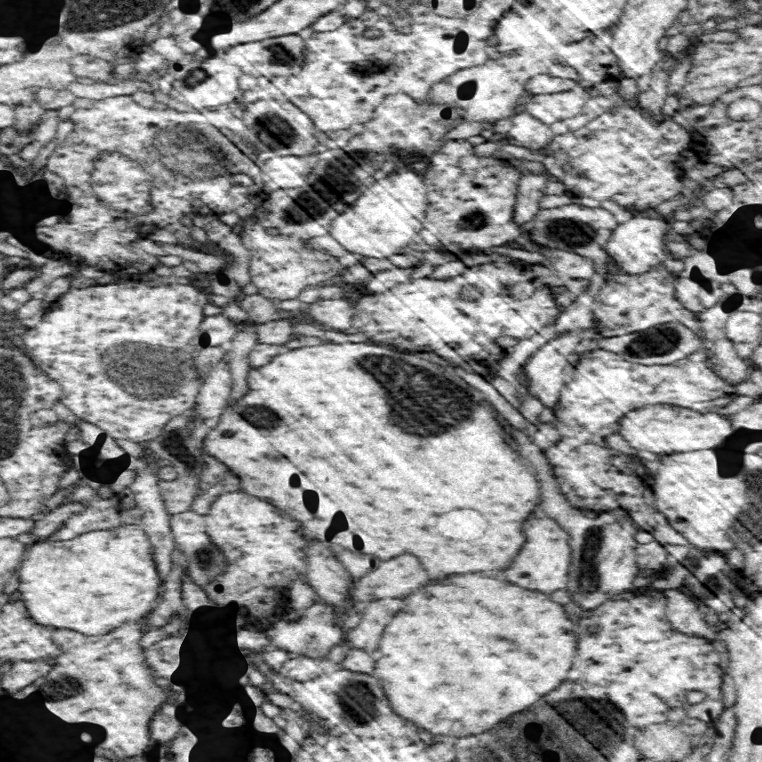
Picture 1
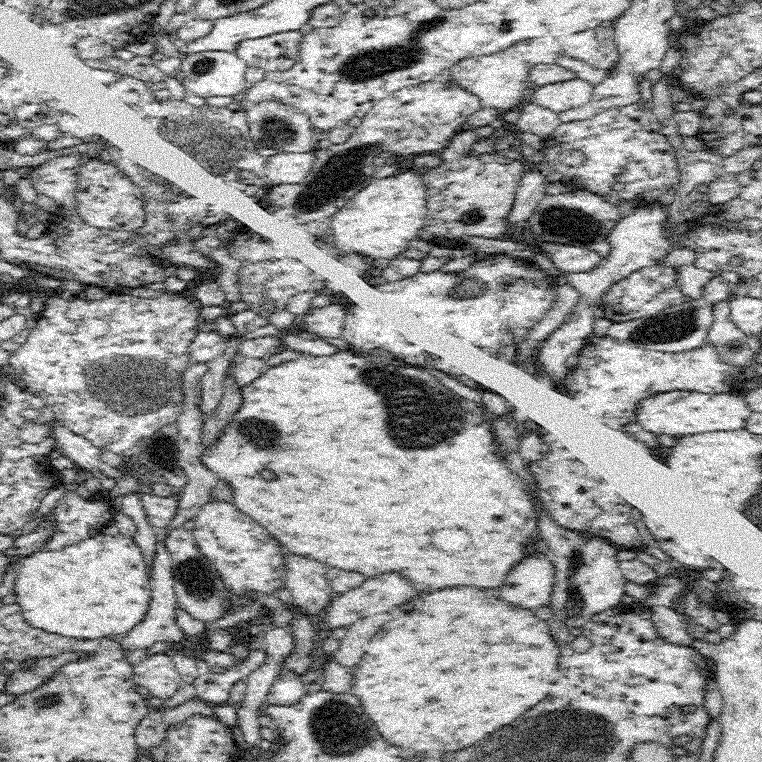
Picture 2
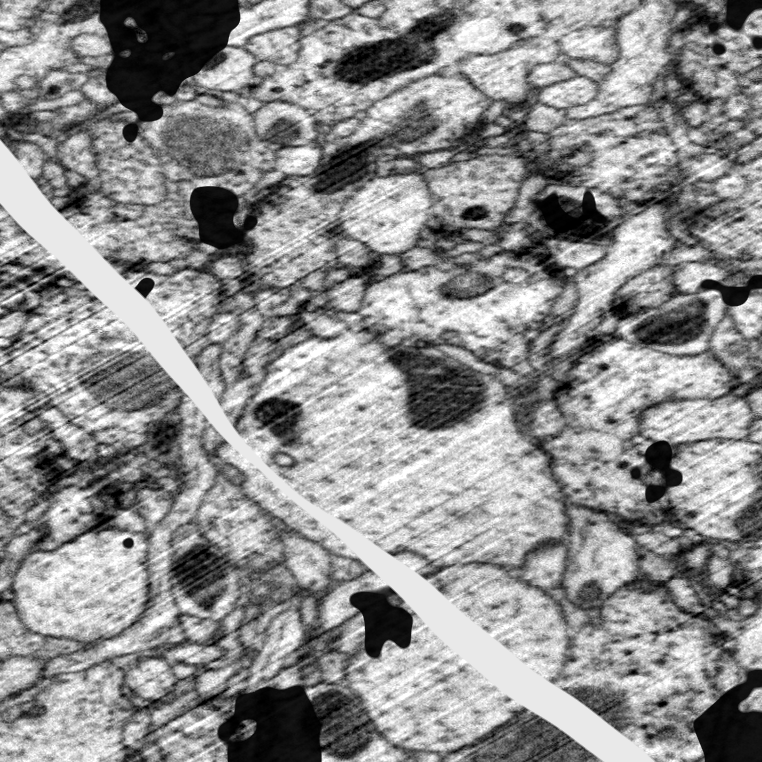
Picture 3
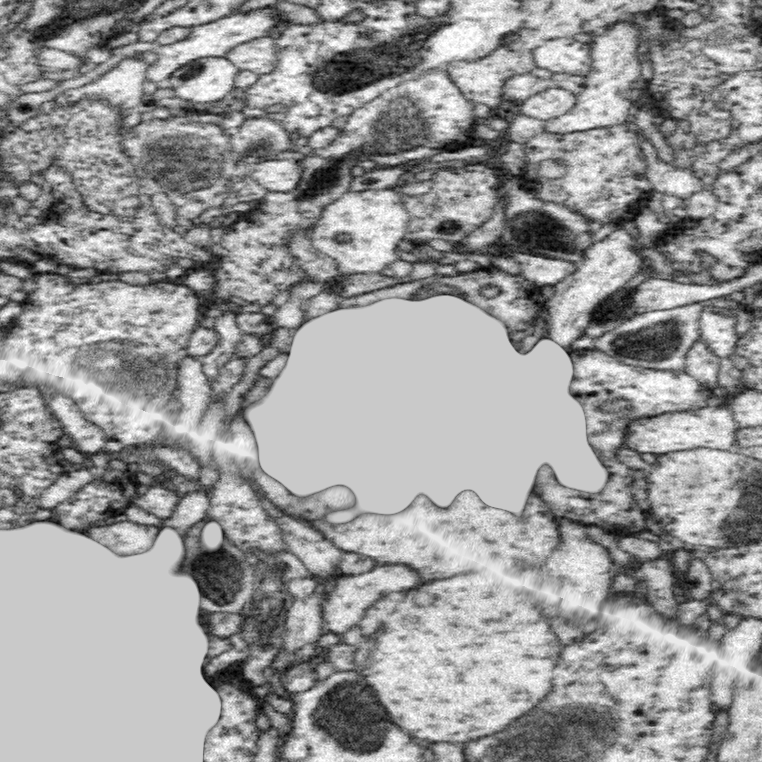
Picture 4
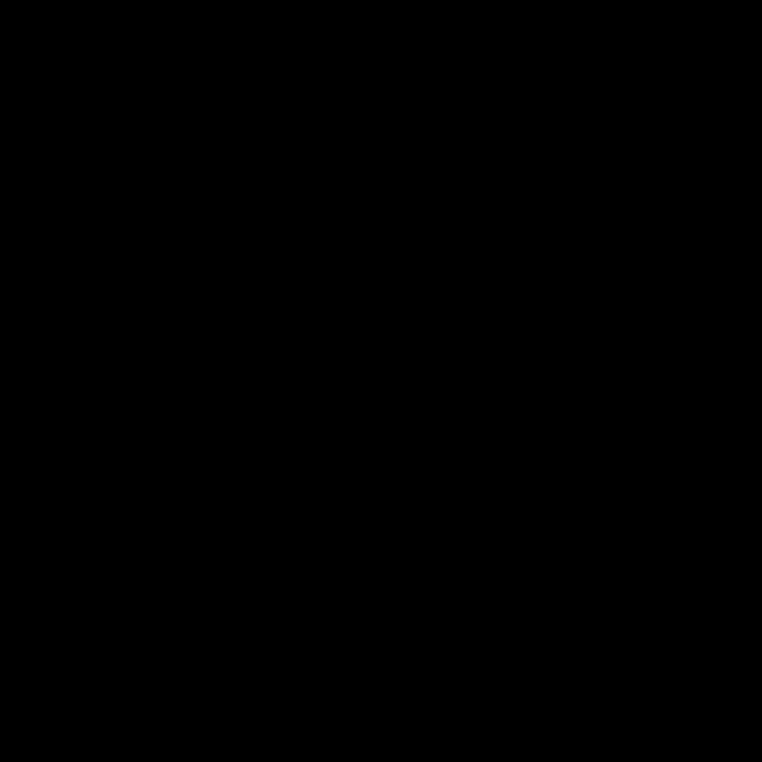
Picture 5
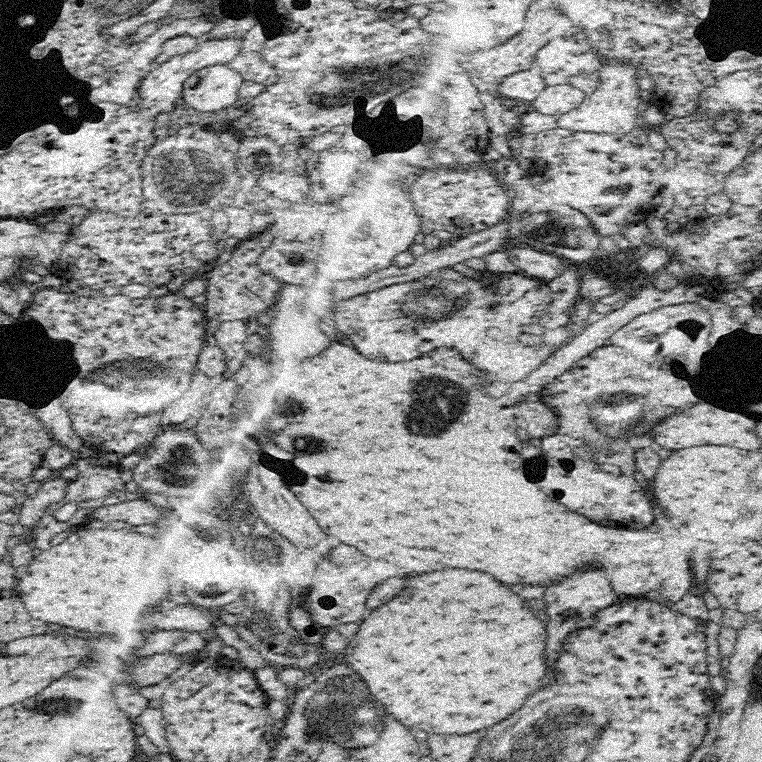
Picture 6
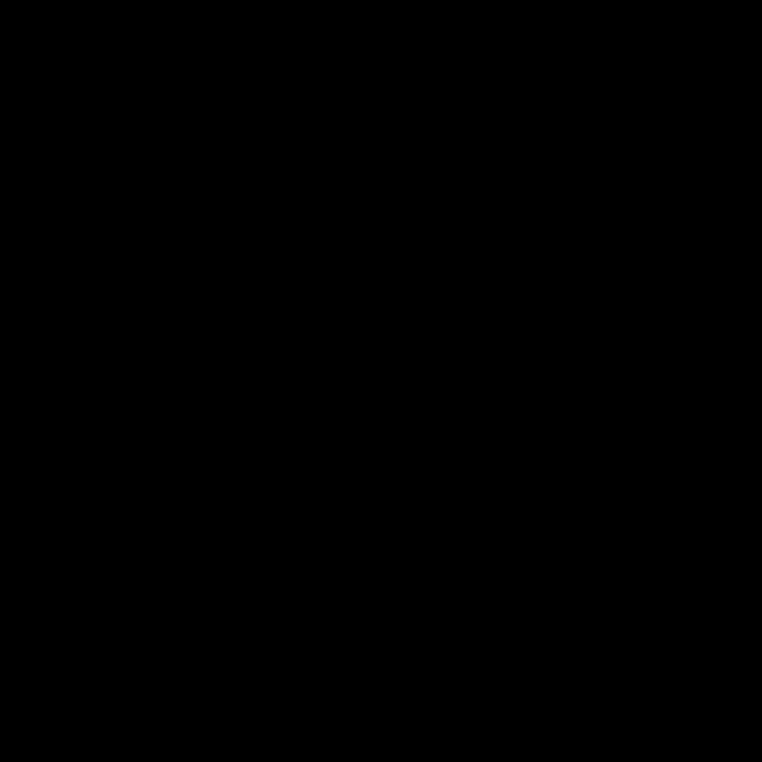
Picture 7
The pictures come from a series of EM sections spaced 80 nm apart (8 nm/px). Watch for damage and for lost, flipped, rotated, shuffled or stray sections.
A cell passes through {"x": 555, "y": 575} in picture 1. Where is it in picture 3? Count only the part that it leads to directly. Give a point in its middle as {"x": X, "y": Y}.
{"x": 544, "y": 571}

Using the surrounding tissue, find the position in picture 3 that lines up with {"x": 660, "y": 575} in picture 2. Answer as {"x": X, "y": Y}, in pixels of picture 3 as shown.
{"x": 681, "y": 548}

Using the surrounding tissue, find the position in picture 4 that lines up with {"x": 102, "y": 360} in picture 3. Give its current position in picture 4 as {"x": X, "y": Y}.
{"x": 102, "y": 350}

